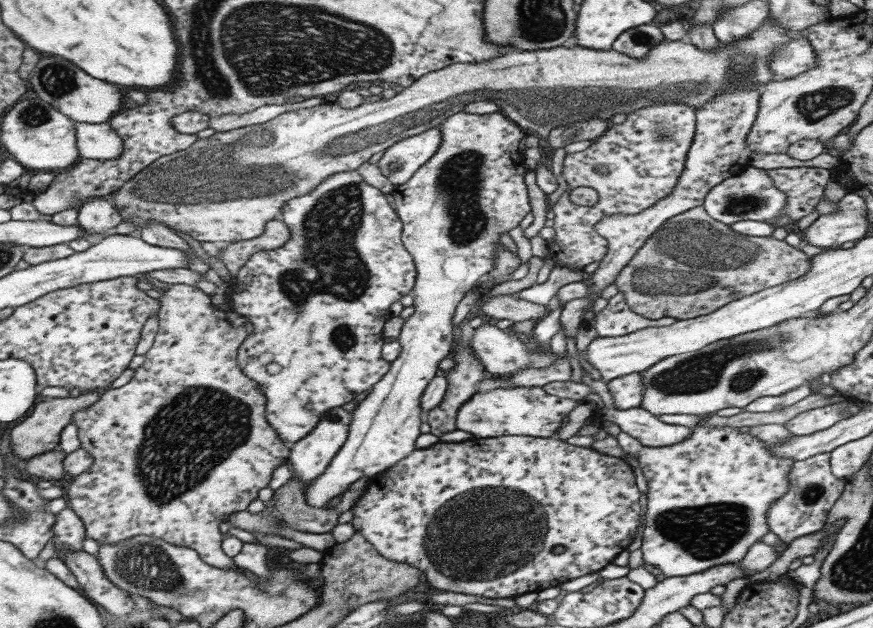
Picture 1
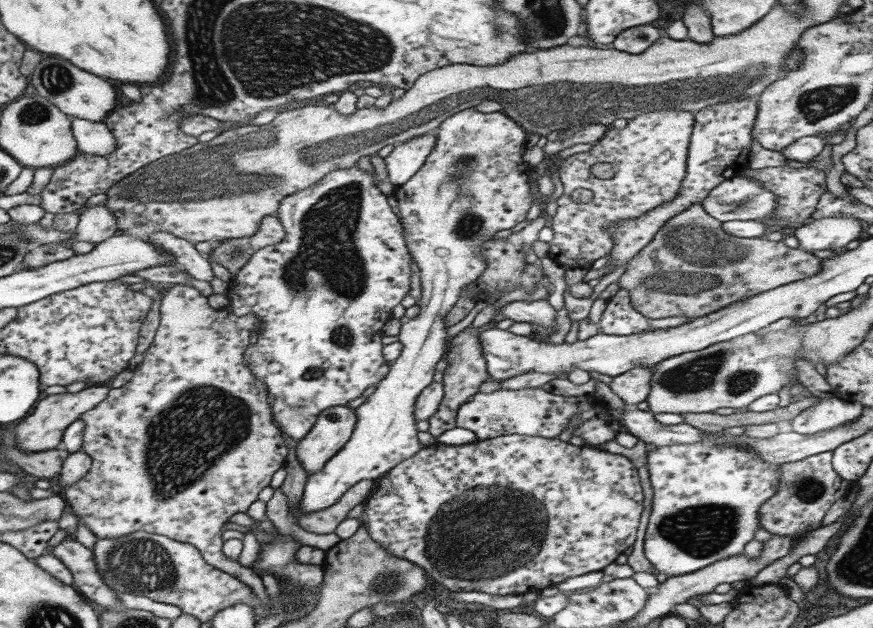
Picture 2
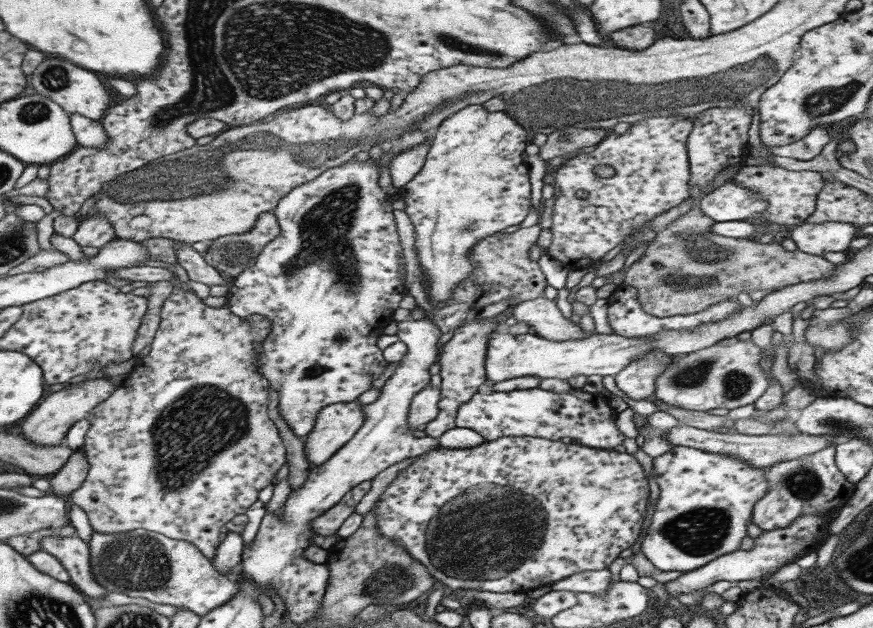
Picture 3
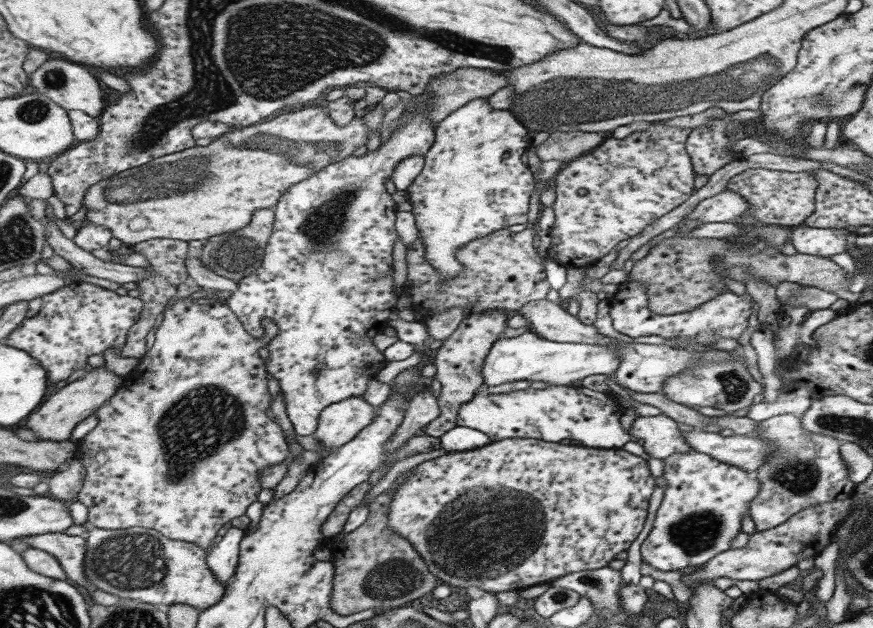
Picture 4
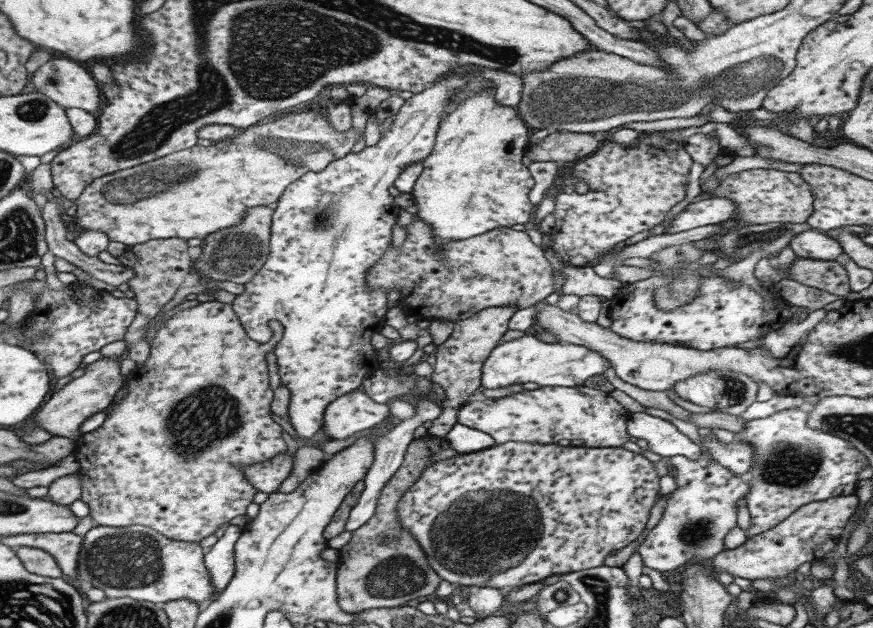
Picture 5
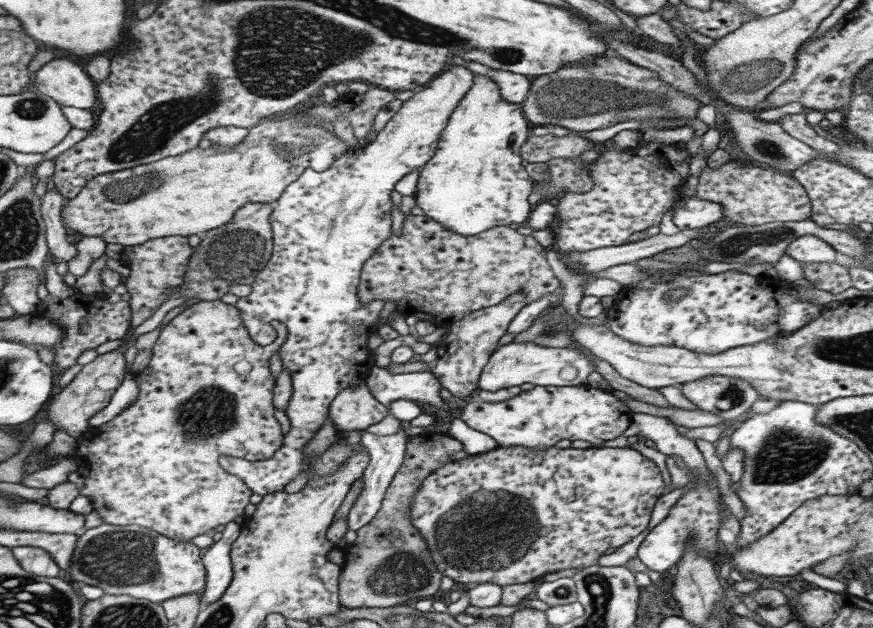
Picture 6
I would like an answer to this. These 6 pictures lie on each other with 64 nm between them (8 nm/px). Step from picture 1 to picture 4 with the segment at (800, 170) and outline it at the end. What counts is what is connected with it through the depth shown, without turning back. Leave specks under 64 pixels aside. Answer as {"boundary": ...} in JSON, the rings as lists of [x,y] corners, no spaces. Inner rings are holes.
{"boundary":[[[758,167],[740,171],[728,180],[727,190],[740,193],[748,199],[748,212],[766,225],[790,226],[792,228],[804,224],[806,218],[814,212],[814,194],[818,188],[818,180],[811,171],[786,172]]]}

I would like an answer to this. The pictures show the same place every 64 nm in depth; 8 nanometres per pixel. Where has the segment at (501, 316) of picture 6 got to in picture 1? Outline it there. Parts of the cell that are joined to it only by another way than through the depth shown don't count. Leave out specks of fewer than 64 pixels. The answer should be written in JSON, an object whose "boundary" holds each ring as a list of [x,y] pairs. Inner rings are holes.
{"boundary":[[[458,336],[456,341],[461,343],[454,348],[456,366],[445,374],[448,385],[444,399],[425,416],[430,432],[438,437],[457,428],[459,408],[478,393],[481,380],[488,377],[481,361],[470,352],[469,342],[462,342]]]}

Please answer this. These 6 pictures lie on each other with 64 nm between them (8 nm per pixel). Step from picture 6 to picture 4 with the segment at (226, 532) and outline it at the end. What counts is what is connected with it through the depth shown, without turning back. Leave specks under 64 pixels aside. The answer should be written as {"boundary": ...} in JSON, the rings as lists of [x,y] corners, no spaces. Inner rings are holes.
{"boundary":[[[230,527],[222,540],[214,544],[207,553],[206,563],[216,575],[216,579],[226,586],[230,577],[234,576],[240,554],[240,542],[245,531],[236,527]]]}

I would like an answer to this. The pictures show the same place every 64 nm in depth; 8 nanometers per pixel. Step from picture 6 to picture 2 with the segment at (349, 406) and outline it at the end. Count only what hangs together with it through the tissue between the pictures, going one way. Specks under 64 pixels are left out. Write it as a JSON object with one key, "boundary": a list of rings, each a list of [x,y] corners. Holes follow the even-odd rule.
{"boundary":[[[332,406],[320,412],[312,430],[296,445],[295,456],[308,477],[321,472],[350,440],[356,421],[356,409],[348,406]]]}

